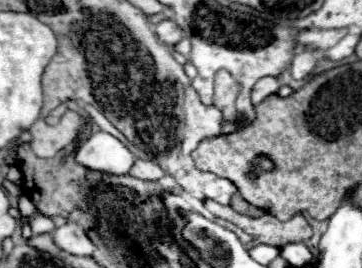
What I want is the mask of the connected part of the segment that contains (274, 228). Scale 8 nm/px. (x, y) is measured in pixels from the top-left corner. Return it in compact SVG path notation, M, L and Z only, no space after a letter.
M209 199L205 201L205 205L207 205L207 209L211 209L211 213L215 217L227 219L227 221L235 223L237 227L241 227L243 231L251 233L251 237L255 237L253 245L265 243L265 245L273 245L273 247L283 247L289 243L303 243L313 235L311 225L305 221L303 215L295 215L289 221L279 221L271 213L265 213L263 217L253 219L247 215L239 215L231 207L219 205L219 203L209 201Z

